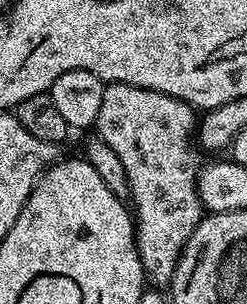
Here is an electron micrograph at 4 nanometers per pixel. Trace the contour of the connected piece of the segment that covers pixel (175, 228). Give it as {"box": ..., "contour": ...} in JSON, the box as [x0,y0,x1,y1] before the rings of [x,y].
{"box":[96,82,204,288],"contour":[[[112,82],[104,85],[96,134],[124,164],[135,195],[158,194],[166,186],[166,222],[139,221],[136,237],[145,281],[154,288],[169,287],[182,249],[204,217],[198,199],[200,154],[192,141],[196,134],[196,111],[184,100],[175,100],[164,92]]]}

